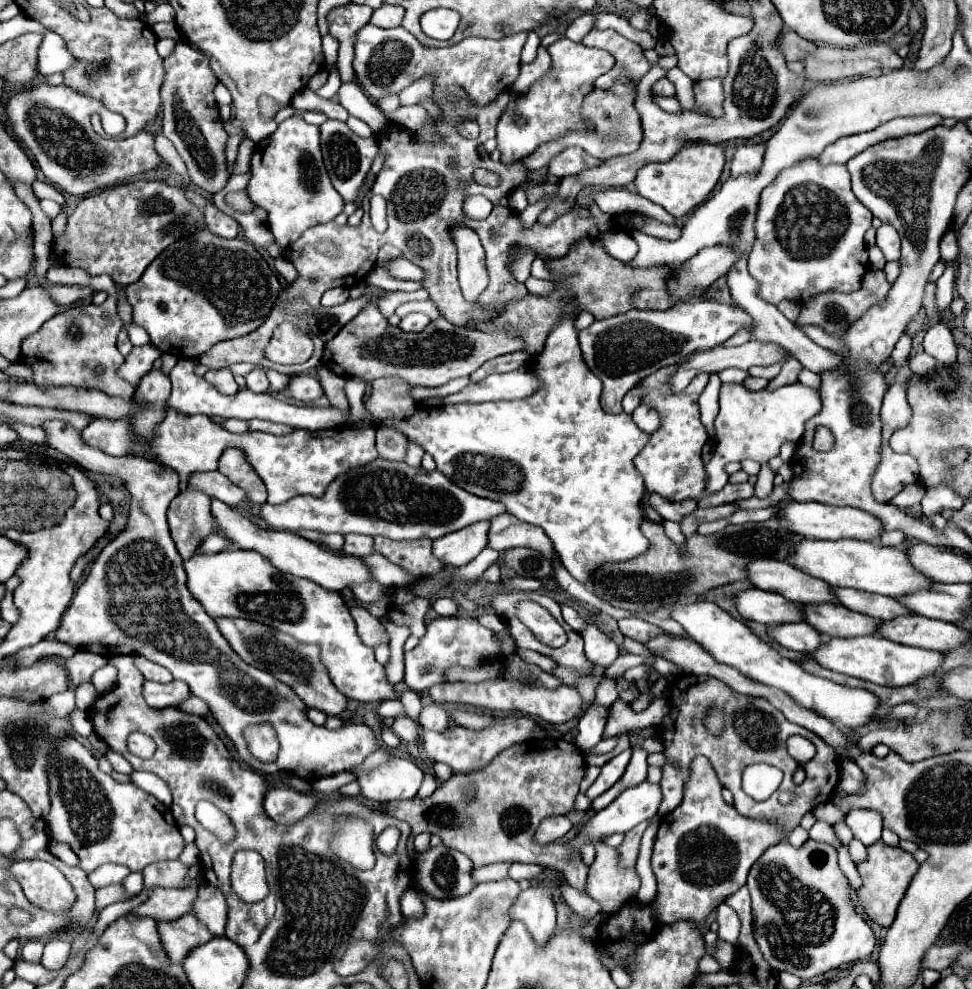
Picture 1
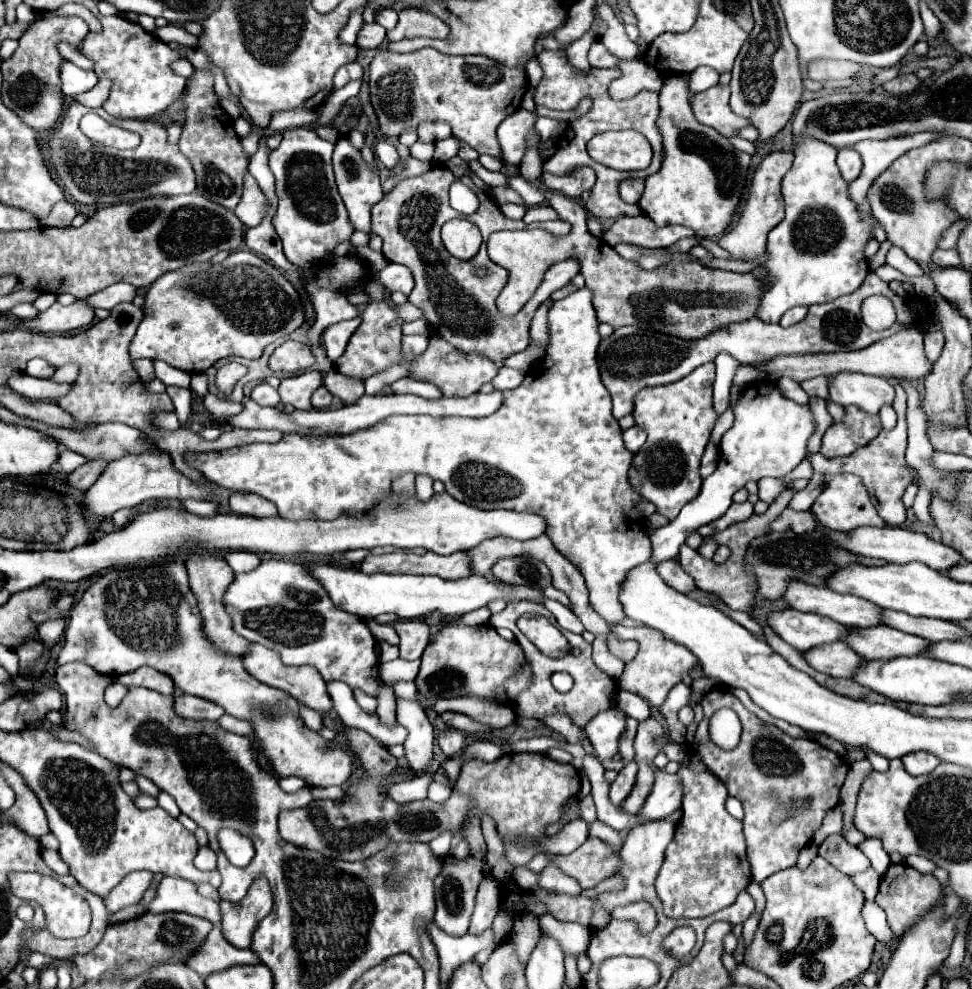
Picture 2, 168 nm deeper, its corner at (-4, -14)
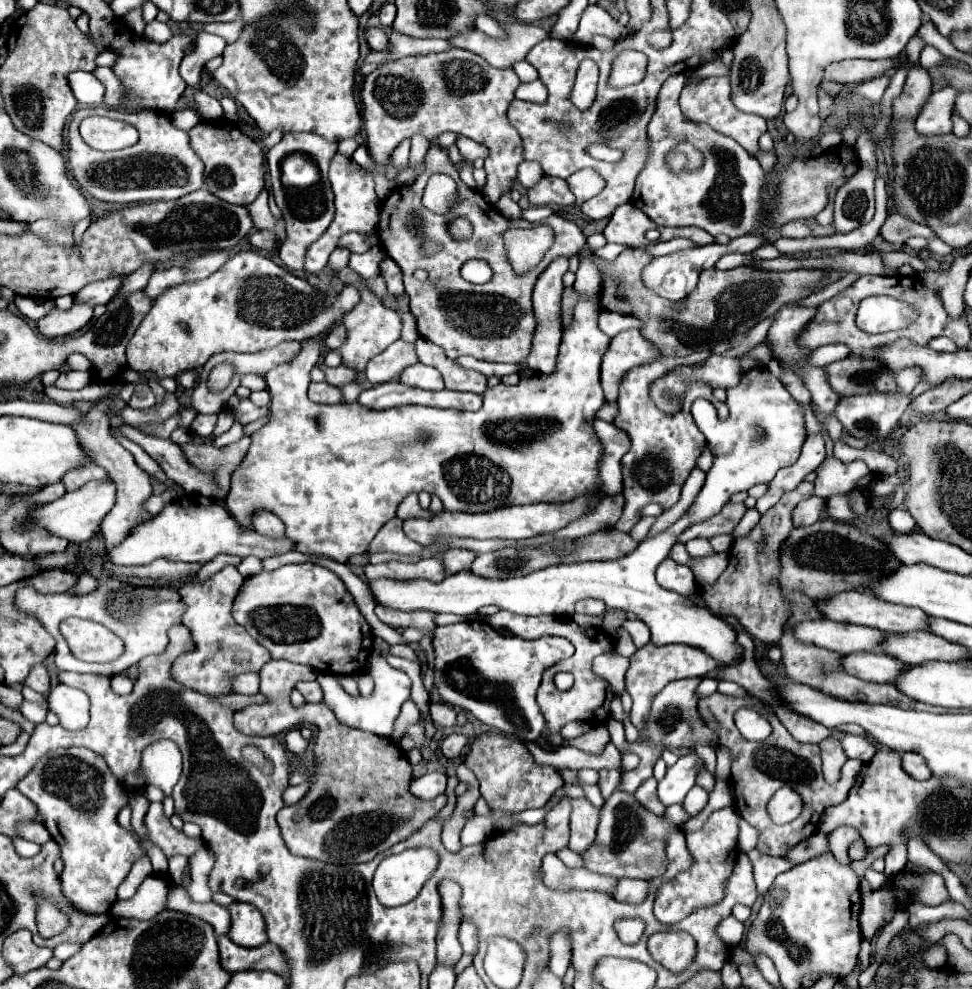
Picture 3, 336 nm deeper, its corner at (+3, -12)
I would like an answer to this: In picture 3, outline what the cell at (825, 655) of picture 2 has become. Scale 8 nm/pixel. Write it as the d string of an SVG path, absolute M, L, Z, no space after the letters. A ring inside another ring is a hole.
M854 652L842 656L840 666L850 676L870 682L892 682L892 678L896 678L906 668L906 664L896 662L894 658L888 658L888 654L882 652Z

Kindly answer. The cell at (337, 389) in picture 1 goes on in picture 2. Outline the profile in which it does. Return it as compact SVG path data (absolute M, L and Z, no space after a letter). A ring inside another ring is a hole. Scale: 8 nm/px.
M331 370L323 378L323 386L333 394L339 396L345 404L353 404L357 398L365 394L365 380L343 376L337 370Z

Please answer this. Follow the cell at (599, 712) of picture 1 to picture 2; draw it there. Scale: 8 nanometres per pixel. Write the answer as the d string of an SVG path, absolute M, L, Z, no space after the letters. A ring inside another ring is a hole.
M609 708L599 712L587 726L585 732L593 744L593 756L599 762L611 762L619 752L619 738L625 730L625 712Z

